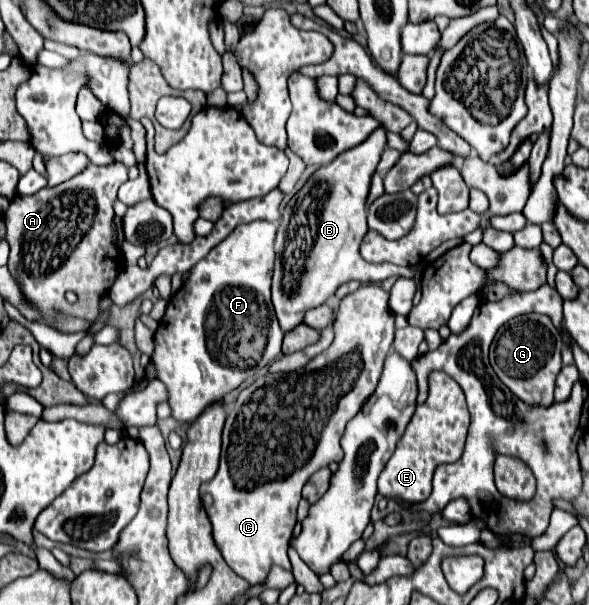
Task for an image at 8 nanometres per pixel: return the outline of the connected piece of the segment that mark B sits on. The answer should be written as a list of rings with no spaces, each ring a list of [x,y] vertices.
[[[379,126],[375,132],[371,132],[371,136],[363,144],[339,154],[331,164],[317,168],[317,172],[307,180],[307,184],[285,206],[283,218],[277,230],[277,240],[275,240],[275,272],[273,272],[273,306],[283,332],[291,332],[291,328],[299,326],[307,310],[325,304],[325,300],[333,296],[335,290],[349,280],[357,280],[361,284],[369,284],[369,282],[379,284],[389,276],[413,278],[415,268],[411,266],[401,268],[389,262],[373,264],[359,256],[359,244],[369,230],[365,200],[369,196],[371,176],[375,174],[375,168],[385,148],[387,148],[387,130]]]

